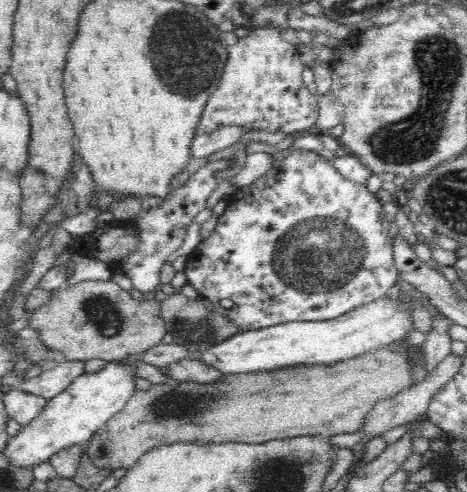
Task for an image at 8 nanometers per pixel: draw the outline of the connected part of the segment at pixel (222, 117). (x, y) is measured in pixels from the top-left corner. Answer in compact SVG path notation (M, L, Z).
M255 28L251 29L247 36L240 37L238 41L228 48L228 58L221 76L220 84L218 88L209 96L208 102L205 104L202 116L200 117L200 124L196 128L196 136L202 134L211 134L217 132L218 129L222 129L228 126L240 126L246 130L263 130L264 132L275 133L282 132L285 135L292 135L294 132L300 132L301 130L307 130L313 128L316 125L318 116L318 101L312 87L308 87L302 79L302 70L304 70L304 63L300 60L299 54L295 49L295 46L290 42L284 41L280 37L280 31L276 28Z

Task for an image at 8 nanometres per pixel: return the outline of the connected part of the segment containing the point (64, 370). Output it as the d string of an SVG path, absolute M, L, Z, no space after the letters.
M66 360L52 370L20 381L17 388L48 401L64 392L64 389L82 374L84 374L84 360Z

